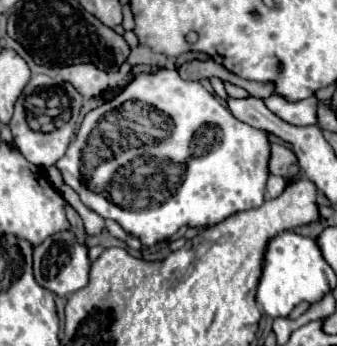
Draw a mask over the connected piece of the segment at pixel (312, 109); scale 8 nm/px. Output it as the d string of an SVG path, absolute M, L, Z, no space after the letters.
M271 95L265 99L265 103L273 103L273 113L289 125L307 127L317 123L319 99L315 95L301 101L287 101L281 95Z

